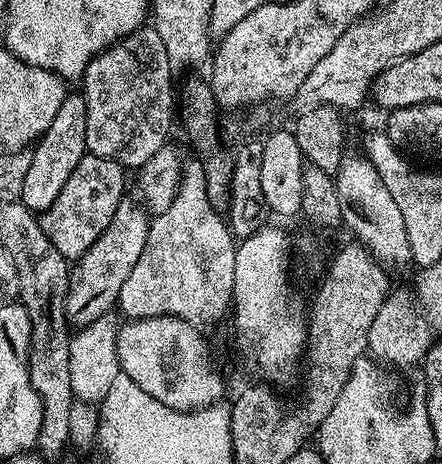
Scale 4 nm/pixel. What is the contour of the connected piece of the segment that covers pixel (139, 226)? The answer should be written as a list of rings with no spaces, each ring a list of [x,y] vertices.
[[[123,202],[112,222],[108,222],[104,234],[73,265],[66,299],[66,319],[75,329],[88,326],[115,311],[120,289],[124,287],[124,282],[128,282],[128,274],[132,274],[132,266],[136,266],[140,254],[144,254],[151,217],[147,209],[138,204]]]

